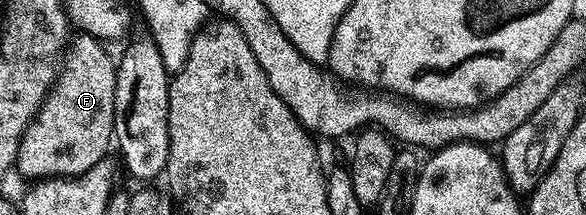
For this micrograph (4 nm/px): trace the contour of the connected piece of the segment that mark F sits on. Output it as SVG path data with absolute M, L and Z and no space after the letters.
M77 34L68 41L65 65L56 73L53 89L23 134L16 171L32 178L82 176L110 155L115 118L117 65L102 41Z

